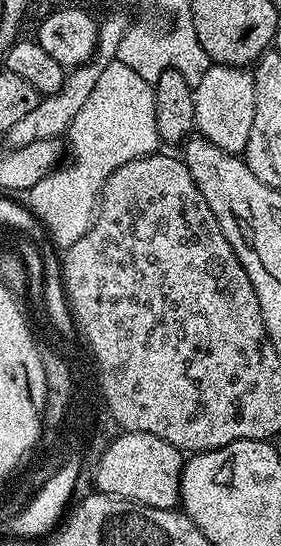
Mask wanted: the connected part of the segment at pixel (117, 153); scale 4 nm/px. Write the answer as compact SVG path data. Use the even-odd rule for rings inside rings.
M112 61L103 67L95 91L91 91L87 103L79 107L79 115L69 124L68 137L67 149L73 152L73 162L62 164L39 179L27 193L29 209L44 226L48 240L61 251L69 249L71 243L79 243L91 227L105 180L128 161L158 152L153 86L126 64Z

